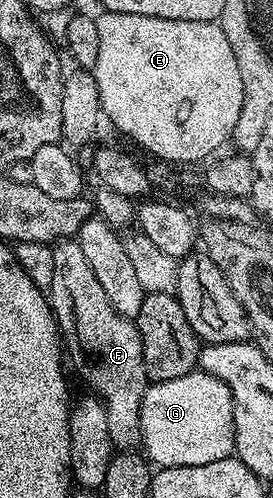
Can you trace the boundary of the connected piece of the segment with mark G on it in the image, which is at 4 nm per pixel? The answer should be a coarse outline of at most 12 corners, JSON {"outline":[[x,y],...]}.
{"outline":[[198,368],[148,385],[139,432],[159,468],[232,457],[231,389]]}

